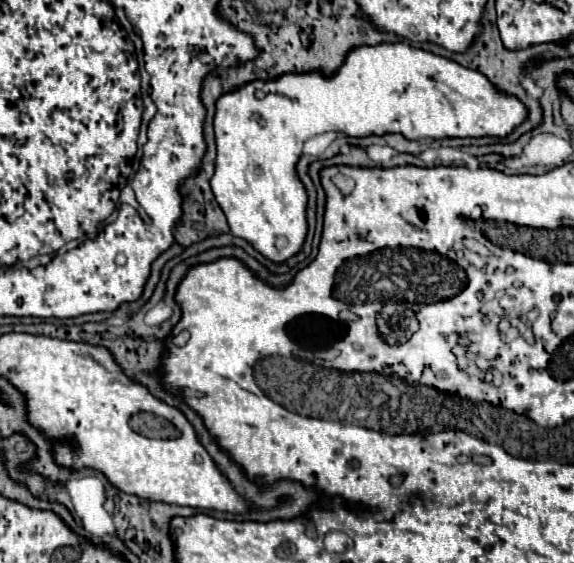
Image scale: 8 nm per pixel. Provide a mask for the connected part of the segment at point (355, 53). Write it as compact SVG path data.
M383 43L383 45L363 45L363 49L351 49L351 53L347 53L347 61L343 61L343 69L337 69L337 73L333 73L331 77L319 77L319 73L287 73L287 77L279 77L279 81L251 81L251 85L243 85L243 89L233 89L231 93L223 93L223 97L219 97L219 101L215 103L215 119L213 119L213 129L215 129L215 141L217 141L217 159L215 159L215 175L211 179L211 189L213 195L217 199L217 203L221 205L227 223L231 227L231 231L237 237L247 239L249 243L253 243L253 247L263 253L265 257L273 259L273 261L285 261L287 257L291 257L293 253L297 253L303 245L305 233L307 233L307 219L305 219L305 207L307 207L307 193L301 185L301 181L295 175L295 163L303 151L303 141L307 141L309 137L315 137L317 133L329 131L329 129L339 129L345 135L353 135L353 137L365 137L365 135L383 135L383 133L401 133L407 139L443 139L443 137L505 137L513 131L513 127L517 127L523 119L527 117L527 111L523 107L521 101L517 101L515 97L503 95L499 91L495 91L495 87L489 83L489 79L485 75L481 75L479 71L473 69L465 69L459 63L433 55L429 51L423 49L415 49L407 43Z

